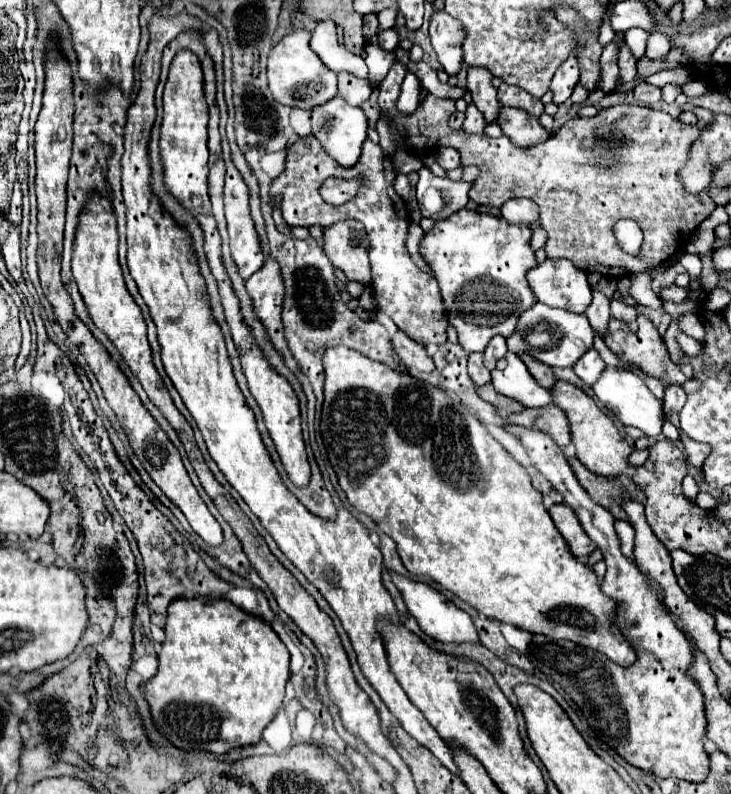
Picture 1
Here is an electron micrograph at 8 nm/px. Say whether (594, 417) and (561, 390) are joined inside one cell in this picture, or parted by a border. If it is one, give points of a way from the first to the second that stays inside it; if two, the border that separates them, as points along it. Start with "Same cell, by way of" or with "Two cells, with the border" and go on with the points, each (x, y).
Same cell, by way of (575, 400)

